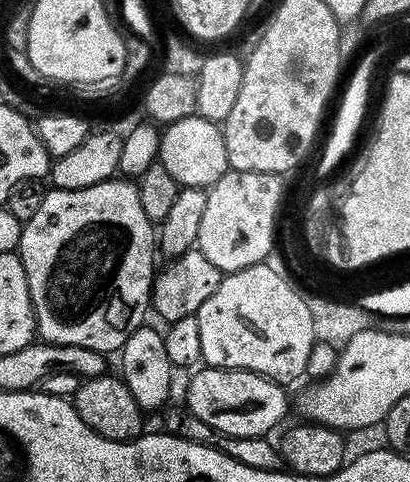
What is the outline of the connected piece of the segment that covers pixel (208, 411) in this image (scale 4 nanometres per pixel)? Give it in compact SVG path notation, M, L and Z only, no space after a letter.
M218 366L201 368L197 372L185 390L188 413L221 434L264 438L272 435L272 430L284 420L289 406L291 410L291 398L285 395L286 387L267 376L250 370L221 370Z

